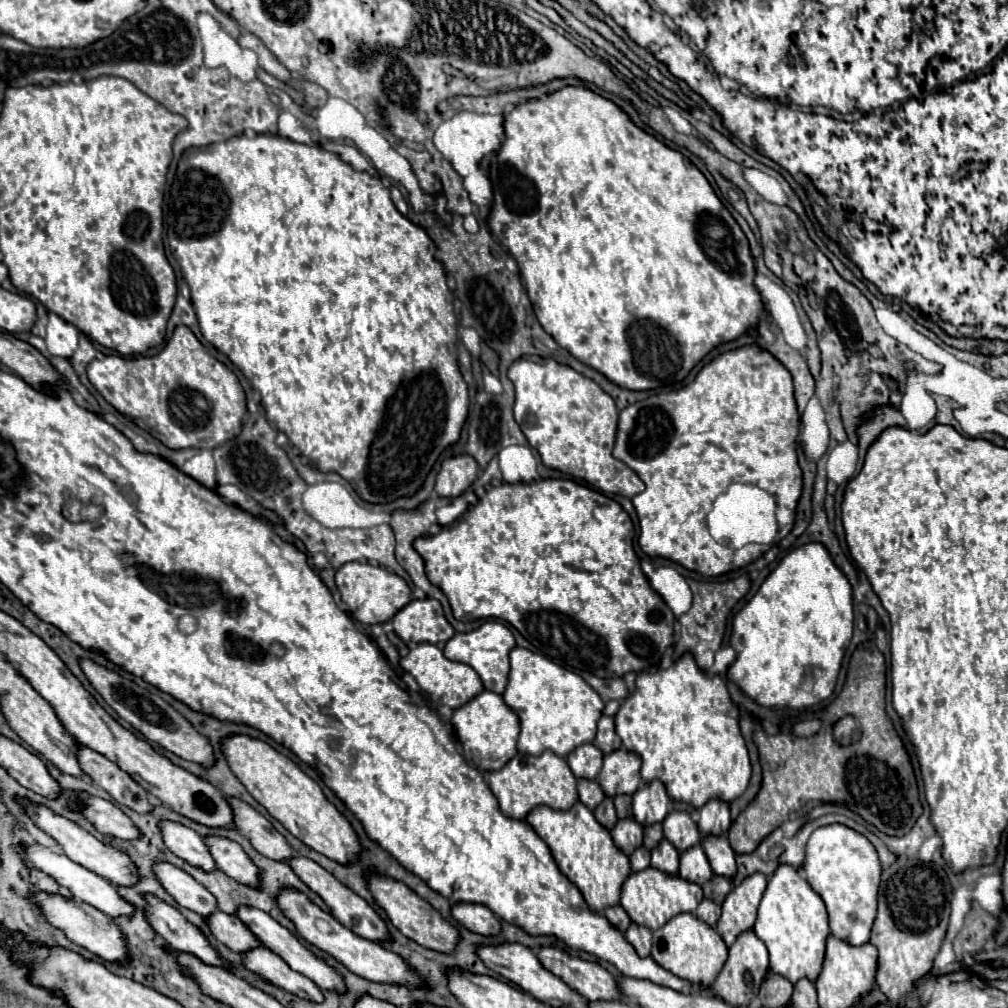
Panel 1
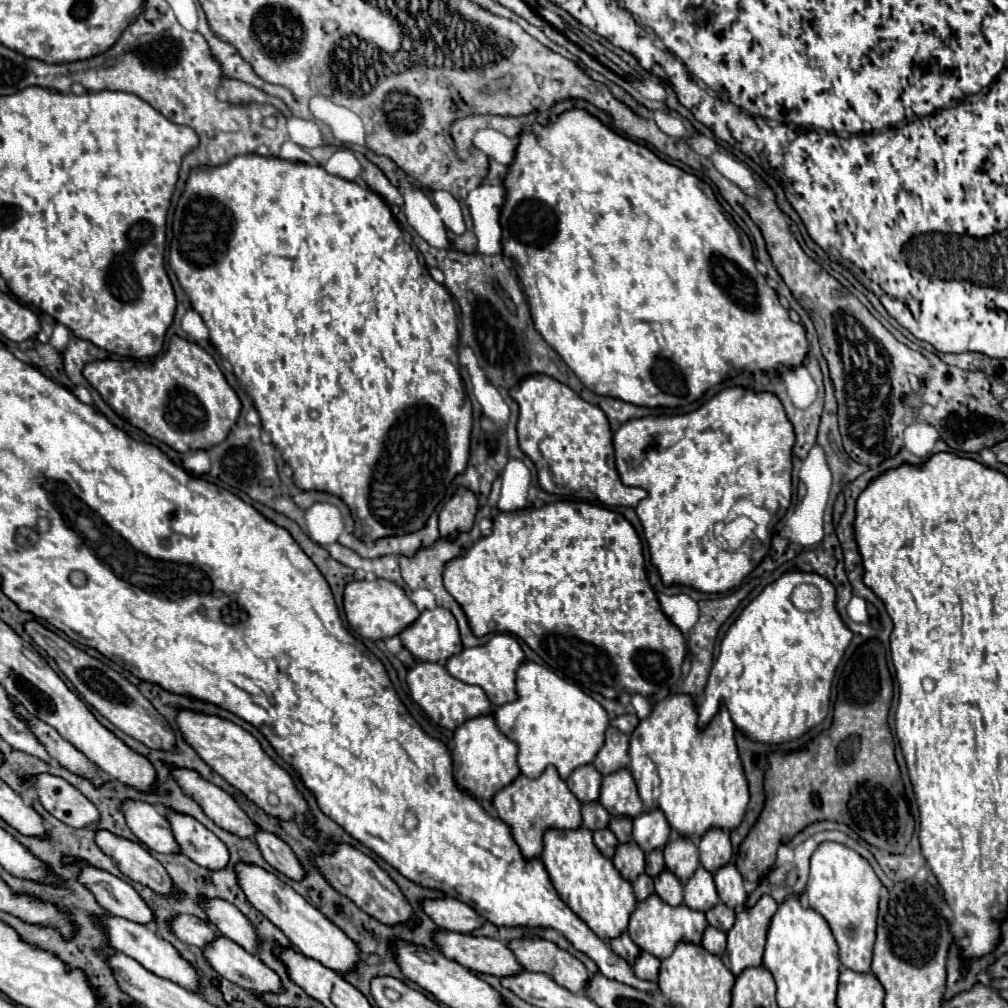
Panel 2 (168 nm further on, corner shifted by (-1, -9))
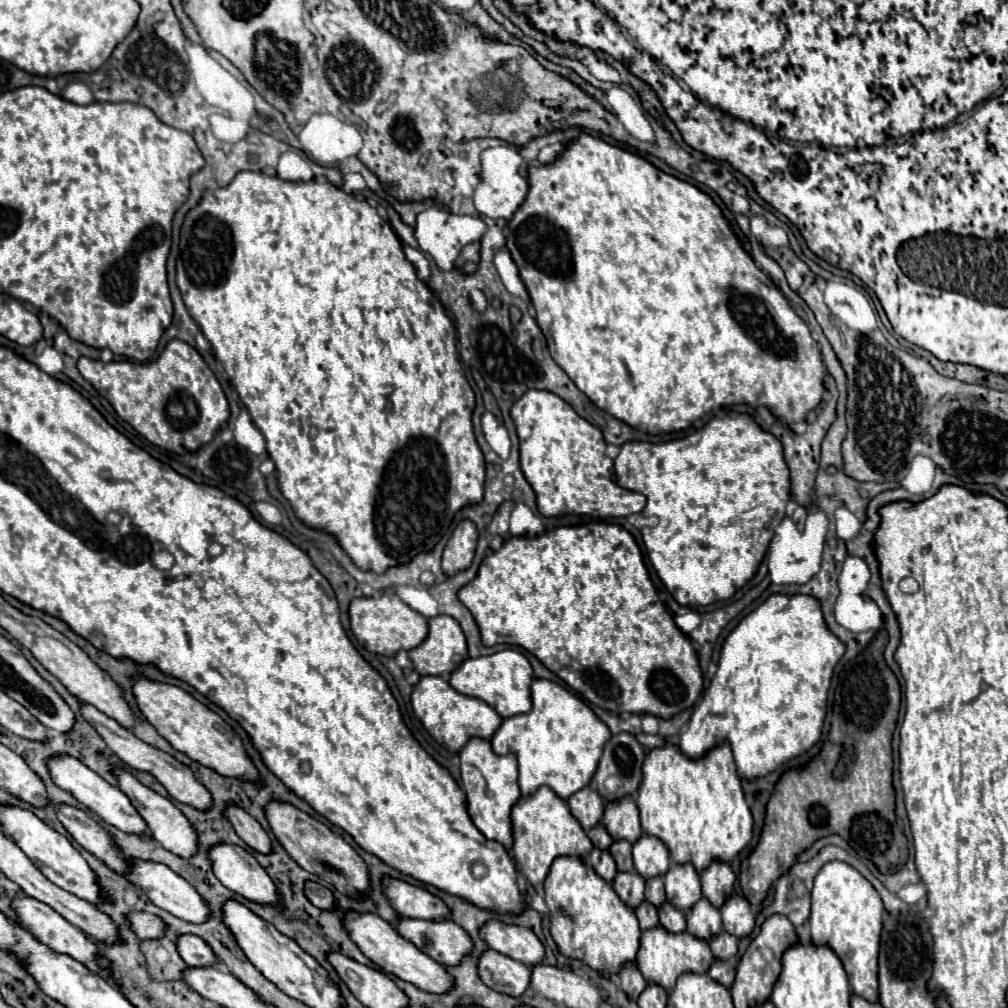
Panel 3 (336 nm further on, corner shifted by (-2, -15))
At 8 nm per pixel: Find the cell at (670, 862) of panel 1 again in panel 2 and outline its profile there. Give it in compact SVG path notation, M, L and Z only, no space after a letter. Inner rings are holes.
M663 870L655 878L655 894L659 894L659 898L663 898L669 906L679 906L679 902L683 902L683 884L675 878L675 874Z

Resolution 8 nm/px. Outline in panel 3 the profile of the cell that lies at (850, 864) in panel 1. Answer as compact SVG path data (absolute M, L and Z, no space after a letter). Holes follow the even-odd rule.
M832 860L820 868L812 888L812 942L828 944L844 964L852 990L868 1002L878 1002L878 948L882 932L882 900L874 886L850 864Z

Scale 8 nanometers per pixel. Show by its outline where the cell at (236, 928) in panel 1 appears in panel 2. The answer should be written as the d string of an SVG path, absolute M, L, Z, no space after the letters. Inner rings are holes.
M187 914L173 916L169 922L169 928L181 942L189 942L199 948L203 948L205 944L209 944L213 938L219 936L219 932L211 924Z

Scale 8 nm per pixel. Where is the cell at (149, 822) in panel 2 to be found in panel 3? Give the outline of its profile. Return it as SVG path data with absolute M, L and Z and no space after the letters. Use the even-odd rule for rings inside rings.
M60 756L60 758L52 758L48 760L48 768L50 768L50 774L54 778L54 782L72 792L76 796L78 802L82 802L84 806L88 806L92 812L96 812L106 824L122 830L122 832L128 832L128 834L136 834L136 836L150 836L148 834L148 824L144 822L144 818L140 816L140 812L136 810L136 806L128 800L128 796L118 788L118 786L112 786L108 784L104 778L100 778L96 772L92 772L90 768L86 768L80 760L72 758L72 756Z

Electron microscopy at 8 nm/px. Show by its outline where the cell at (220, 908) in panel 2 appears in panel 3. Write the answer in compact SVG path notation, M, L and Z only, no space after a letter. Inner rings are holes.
M128 858L128 860L130 860L130 864L134 864L134 872L128 876L128 880L130 880L132 884L136 884L138 888L142 888L142 890L148 894L148 898L150 898L156 906L160 906L160 908L168 910L170 914L174 914L174 916L178 916L178 918L182 918L182 920L186 920L186 922L192 922L192 924L202 924L202 922L210 920L212 912L210 912L208 902L206 902L206 900L196 892L196 888L194 888L190 882L186 882L182 876L178 876L176 872L172 872L172 870L170 870L168 866L164 866L164 864L142 862L142 860L134 860L134 858Z

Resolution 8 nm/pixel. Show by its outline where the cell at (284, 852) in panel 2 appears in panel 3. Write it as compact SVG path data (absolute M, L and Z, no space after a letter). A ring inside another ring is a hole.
M230 806L226 810L226 818L232 822L236 834L250 846L254 848L256 852L260 854L272 854L272 842L270 842L270 836L266 834L266 830L252 818L248 816L244 810L236 808L236 806Z

